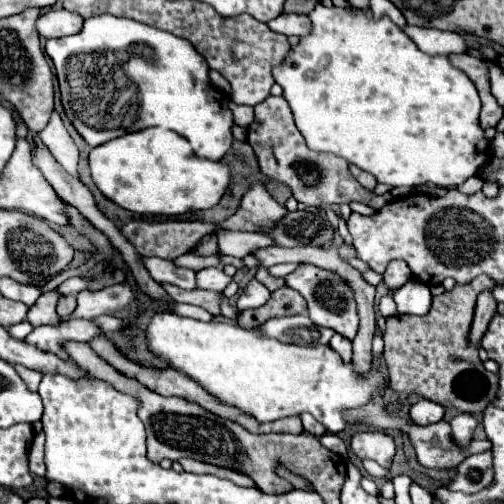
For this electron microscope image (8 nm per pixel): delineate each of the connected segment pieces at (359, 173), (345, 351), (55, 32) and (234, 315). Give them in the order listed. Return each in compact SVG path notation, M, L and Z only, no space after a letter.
M350 166L350 172L352 172L352 176L366 188L366 190L374 190L376 188L376 178L372 176L372 174L368 174L368 172L364 172L364 170L360 170L360 168L356 168L356 166Z
M340 334L332 336L330 346L340 354L340 358L344 360L344 364L348 364L348 360L352 360L352 344L348 344L348 340L344 340Z
M50 10L42 14L36 22L38 34L44 38L60 38L60 36L72 36L80 32L84 18L70 10Z
M220 294L220 314L224 318L230 318L232 322L238 322L238 310L228 304L228 298L224 294Z

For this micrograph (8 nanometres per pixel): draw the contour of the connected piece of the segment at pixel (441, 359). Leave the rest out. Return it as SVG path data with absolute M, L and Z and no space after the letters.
M480 274L468 284L456 284L450 292L444 292L442 296L432 298L432 308L426 316L392 316L386 320L386 332L384 332L384 362L388 368L390 388L398 396L420 396L434 400L442 404L444 408L454 408L458 412L482 412L486 404L494 398L498 390L498 376L492 372L486 372L479 358L479 346L468 344L468 332L474 318L474 306L476 296L484 288L494 288L494 280Z

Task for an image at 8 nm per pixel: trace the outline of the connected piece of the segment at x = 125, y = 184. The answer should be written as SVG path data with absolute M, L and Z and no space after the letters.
M144 128L138 132L130 132L126 136L120 136L102 146L96 146L90 152L90 170L98 190L106 198L110 198L114 204L136 214L152 214L152 216L180 216L190 210L214 208L220 202L220 198L226 194L232 180L230 166L226 166L224 162L198 158L192 152L192 146L188 144L188 140L164 128Z

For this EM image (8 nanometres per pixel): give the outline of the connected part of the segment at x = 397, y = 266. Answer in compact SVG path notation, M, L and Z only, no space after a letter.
M392 260L384 272L384 282L390 290L400 288L402 284L406 284L412 278L412 272L408 268L408 264L404 260Z

